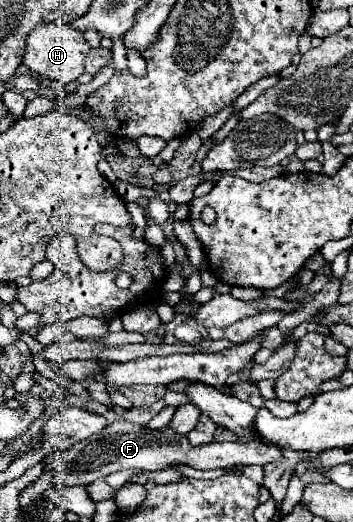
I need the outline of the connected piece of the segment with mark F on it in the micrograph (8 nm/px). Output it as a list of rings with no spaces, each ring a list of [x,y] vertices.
[[[118,420],[108,424],[104,430],[92,434],[84,442],[78,442],[74,448],[64,452],[54,452],[42,460],[44,468],[52,468],[52,486],[54,488],[70,488],[70,486],[88,486],[96,478],[108,476],[118,470],[166,470],[174,466],[190,466],[196,470],[212,470],[212,468],[230,468],[236,464],[260,464],[274,462],[282,458],[280,448],[264,446],[258,442],[210,442],[208,446],[188,446],[186,436],[176,434],[172,428],[150,430],[148,426],[132,424],[128,420]]]

